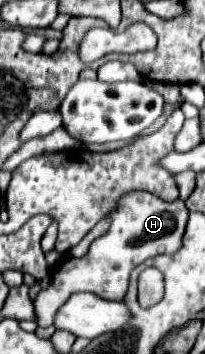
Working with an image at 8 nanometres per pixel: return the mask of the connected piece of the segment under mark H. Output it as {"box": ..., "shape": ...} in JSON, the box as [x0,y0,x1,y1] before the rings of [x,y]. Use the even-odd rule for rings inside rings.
{"box":[33,191,189,327],"shape":[[[133,191],[125,195],[117,211],[109,215],[111,229],[103,237],[95,239],[83,257],[65,259],[51,271],[51,285],[33,299],[35,323],[39,327],[53,325],[55,313],[61,307],[61,303],[65,303],[69,295],[77,291],[89,291],[109,301],[121,301],[125,297],[129,273],[133,267],[161,253],[171,255],[181,247],[187,215],[189,211],[181,199],[167,203],[145,191]]]}

